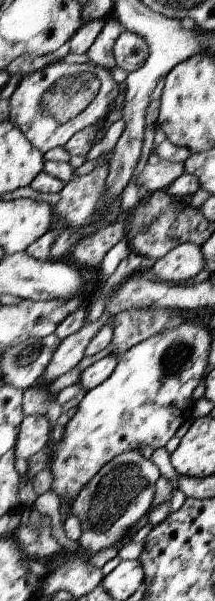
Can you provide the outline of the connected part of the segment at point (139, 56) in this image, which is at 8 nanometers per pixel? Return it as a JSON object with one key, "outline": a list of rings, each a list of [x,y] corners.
{"outline":[[[124,30],[114,43],[113,53],[117,66],[132,72],[142,68],[150,51],[143,36]]]}

